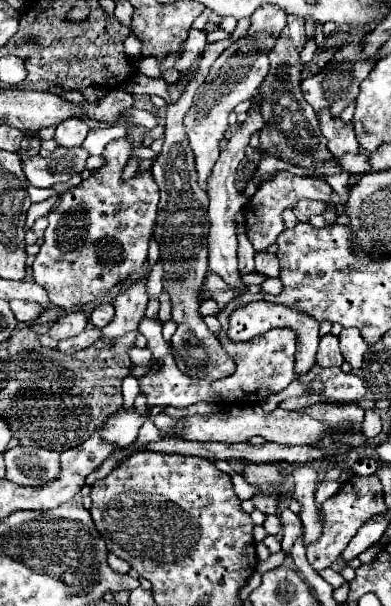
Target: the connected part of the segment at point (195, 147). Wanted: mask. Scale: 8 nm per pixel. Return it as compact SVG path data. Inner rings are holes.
M248 35L238 41L234 41L212 65L206 81L198 87L194 95L194 103L190 111L184 115L184 129L196 159L196 173L198 183L202 189L206 189L206 181L212 173L212 167L220 155L220 141L224 139L224 133L228 129L228 115L234 111L234 107L250 99L256 93L256 87L262 83L262 79L268 73L268 51L274 47L276 35Z

